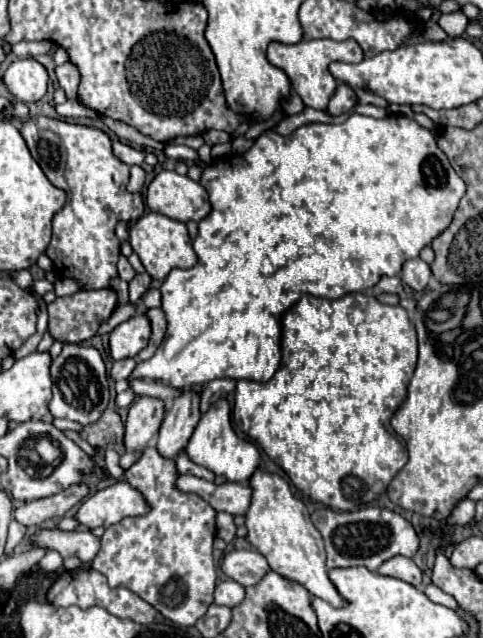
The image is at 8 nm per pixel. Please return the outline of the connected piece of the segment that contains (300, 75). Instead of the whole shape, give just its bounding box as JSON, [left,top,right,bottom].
[268,39,364,109]

